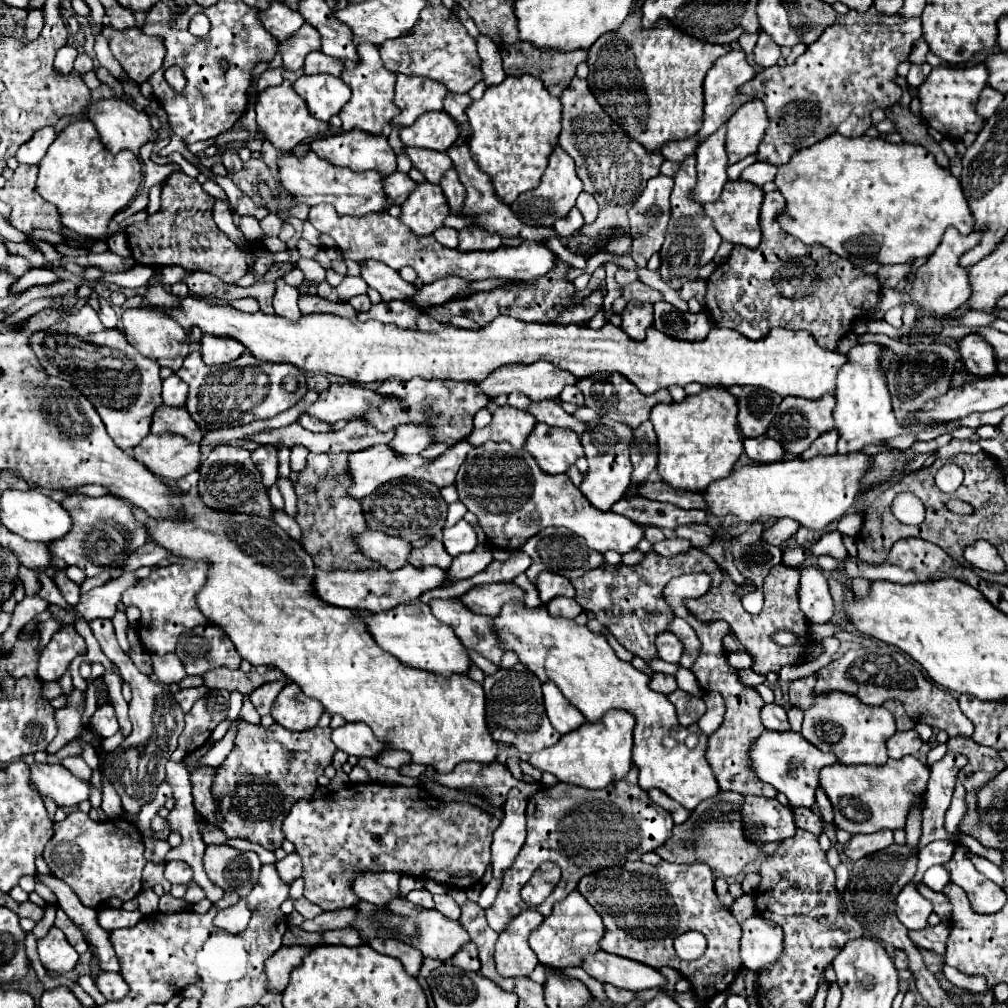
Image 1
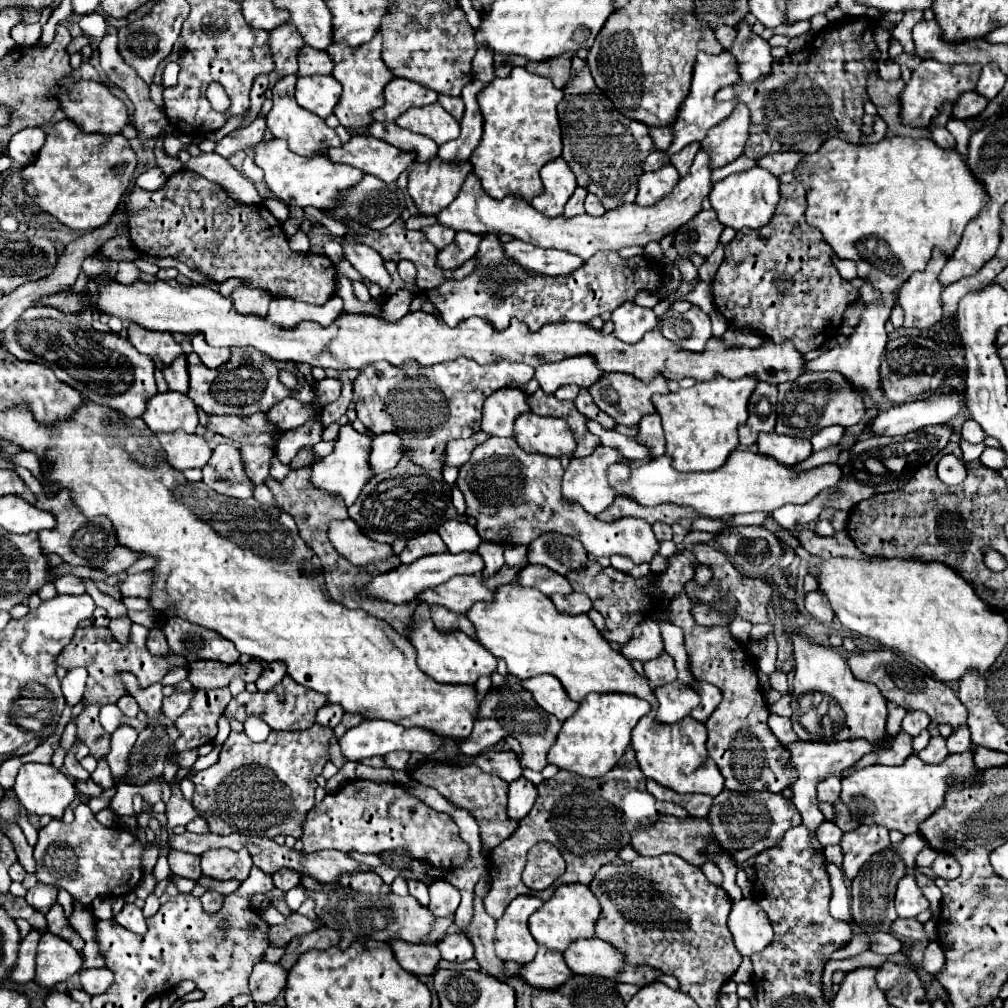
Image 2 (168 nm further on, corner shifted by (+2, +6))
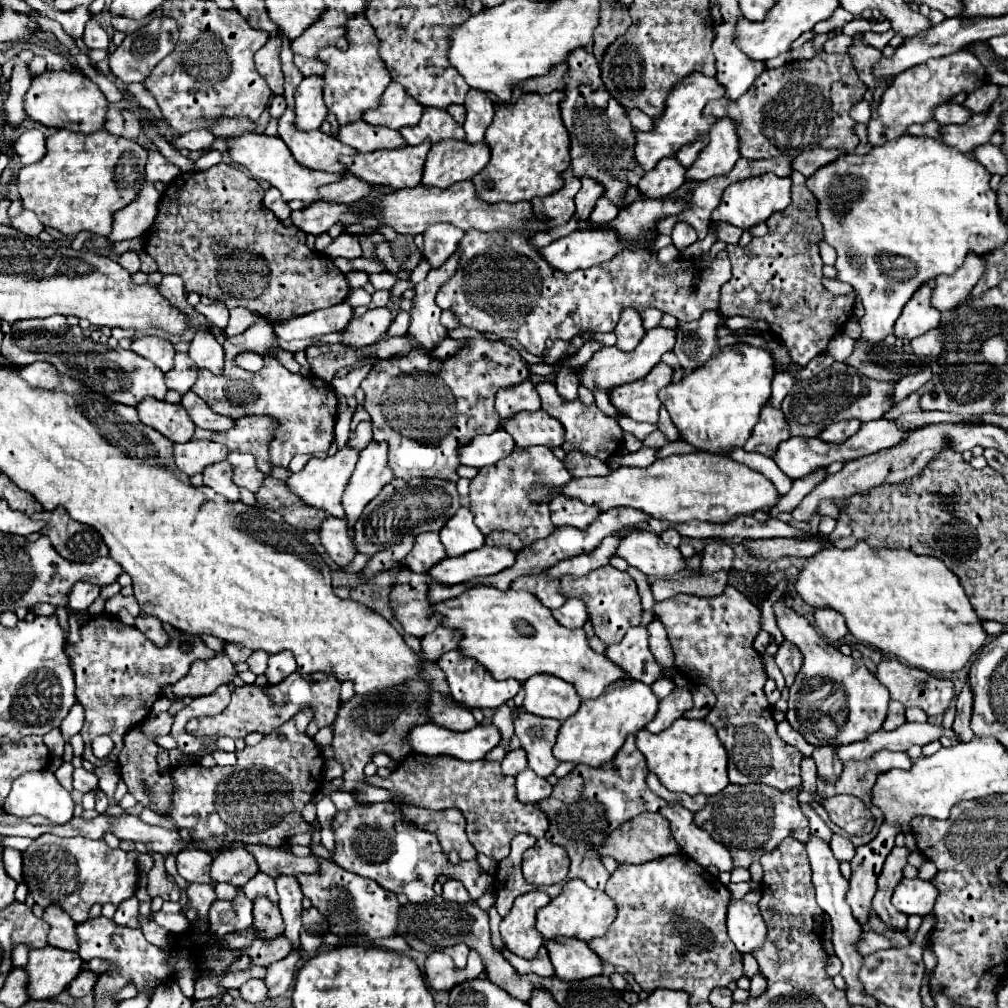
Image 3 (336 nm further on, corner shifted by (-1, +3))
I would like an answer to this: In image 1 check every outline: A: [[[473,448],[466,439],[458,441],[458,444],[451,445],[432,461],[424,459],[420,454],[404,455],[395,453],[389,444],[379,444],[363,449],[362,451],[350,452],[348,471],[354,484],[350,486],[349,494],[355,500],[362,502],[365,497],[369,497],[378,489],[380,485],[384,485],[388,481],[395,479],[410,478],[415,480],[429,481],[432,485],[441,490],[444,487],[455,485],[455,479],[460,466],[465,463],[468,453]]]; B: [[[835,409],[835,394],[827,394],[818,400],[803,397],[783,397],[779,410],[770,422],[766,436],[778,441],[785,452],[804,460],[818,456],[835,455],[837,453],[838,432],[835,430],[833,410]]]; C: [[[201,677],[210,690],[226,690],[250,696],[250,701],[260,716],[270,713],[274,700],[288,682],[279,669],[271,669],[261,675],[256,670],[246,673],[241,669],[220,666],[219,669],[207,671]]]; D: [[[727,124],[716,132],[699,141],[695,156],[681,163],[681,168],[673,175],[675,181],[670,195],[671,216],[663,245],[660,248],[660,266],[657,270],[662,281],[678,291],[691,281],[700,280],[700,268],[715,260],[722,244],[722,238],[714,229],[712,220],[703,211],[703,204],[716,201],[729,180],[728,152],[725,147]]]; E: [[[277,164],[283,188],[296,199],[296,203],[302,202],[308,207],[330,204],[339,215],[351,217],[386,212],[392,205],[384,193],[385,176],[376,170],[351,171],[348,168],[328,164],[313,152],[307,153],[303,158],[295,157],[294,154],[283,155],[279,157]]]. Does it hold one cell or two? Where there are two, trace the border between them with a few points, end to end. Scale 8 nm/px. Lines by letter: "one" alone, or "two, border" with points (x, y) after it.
A: one
B: two, border (834, 430), (831, 429), (818, 436), (798, 455)
C: two, border (283, 677), (261, 684), (248, 695)
D: two, border (695, 156), (697, 181), (693, 186), (692, 196), (702, 204)
E: one

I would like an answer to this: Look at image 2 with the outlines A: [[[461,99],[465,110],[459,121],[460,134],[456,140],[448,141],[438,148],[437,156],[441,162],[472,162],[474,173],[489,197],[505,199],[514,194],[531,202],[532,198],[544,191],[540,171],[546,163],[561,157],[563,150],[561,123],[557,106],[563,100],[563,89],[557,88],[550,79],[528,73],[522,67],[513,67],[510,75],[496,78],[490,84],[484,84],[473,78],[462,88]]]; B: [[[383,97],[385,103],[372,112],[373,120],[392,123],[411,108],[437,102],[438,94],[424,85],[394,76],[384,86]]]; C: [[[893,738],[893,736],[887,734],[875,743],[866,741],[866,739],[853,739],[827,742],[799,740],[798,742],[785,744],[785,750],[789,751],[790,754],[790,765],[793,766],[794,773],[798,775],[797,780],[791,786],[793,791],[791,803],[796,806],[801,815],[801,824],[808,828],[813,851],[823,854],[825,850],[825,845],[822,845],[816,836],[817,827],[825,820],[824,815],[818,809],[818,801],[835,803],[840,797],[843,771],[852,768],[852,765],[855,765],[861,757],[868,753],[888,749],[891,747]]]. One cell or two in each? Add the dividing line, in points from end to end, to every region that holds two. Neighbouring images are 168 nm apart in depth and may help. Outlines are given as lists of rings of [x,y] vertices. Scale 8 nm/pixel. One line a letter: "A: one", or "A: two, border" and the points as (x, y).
A: two, border (486, 85), (476, 96), (483, 121), (482, 133), (477, 147), (471, 153), (469, 160)
B: one
C: two, border (841, 775), (839, 773), (830, 773), (815, 785), (816, 797), (819, 800)

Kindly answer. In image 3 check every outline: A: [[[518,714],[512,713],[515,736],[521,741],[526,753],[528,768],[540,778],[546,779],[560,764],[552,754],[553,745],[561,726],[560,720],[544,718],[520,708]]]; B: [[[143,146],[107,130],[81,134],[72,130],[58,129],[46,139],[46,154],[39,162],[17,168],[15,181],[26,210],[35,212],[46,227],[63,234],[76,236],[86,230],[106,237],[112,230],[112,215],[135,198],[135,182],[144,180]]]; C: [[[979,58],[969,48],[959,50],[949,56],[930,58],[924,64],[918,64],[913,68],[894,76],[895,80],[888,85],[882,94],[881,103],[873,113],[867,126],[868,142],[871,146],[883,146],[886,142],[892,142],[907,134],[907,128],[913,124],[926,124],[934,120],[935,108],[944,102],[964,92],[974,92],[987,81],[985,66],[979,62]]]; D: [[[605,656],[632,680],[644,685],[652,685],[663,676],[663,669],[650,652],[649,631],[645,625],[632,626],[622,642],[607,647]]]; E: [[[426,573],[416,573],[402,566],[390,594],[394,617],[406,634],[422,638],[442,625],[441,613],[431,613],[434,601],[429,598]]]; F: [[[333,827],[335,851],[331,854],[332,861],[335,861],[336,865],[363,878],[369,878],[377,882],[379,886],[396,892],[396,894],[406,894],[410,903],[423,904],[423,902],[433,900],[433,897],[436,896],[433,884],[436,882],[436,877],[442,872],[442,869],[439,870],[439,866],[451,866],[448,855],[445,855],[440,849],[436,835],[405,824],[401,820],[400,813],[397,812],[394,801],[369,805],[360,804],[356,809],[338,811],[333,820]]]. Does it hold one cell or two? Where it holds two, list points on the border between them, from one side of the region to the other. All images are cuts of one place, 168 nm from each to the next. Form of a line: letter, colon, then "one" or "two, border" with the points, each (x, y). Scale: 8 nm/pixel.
A: one
B: one
C: one
D: one
E: one
F: one

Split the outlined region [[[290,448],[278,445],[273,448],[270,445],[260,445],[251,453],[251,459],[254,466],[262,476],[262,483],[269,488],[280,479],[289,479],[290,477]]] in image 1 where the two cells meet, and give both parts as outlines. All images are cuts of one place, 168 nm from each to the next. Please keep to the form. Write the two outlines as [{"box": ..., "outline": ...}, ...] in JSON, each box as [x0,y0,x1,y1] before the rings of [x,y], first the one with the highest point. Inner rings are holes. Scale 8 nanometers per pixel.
[{"box":[251,445,279,488],"outline":[[[260,445],[255,451],[252,451],[251,459],[262,476],[262,483],[266,485],[266,488],[277,482],[279,478],[277,448],[270,445]]]},{"box":[277,445,291,479],"outline":[[[282,445],[277,446],[277,454],[278,454],[278,476],[280,479],[289,479],[290,477],[290,456],[291,451],[290,448],[285,448]]]}]

